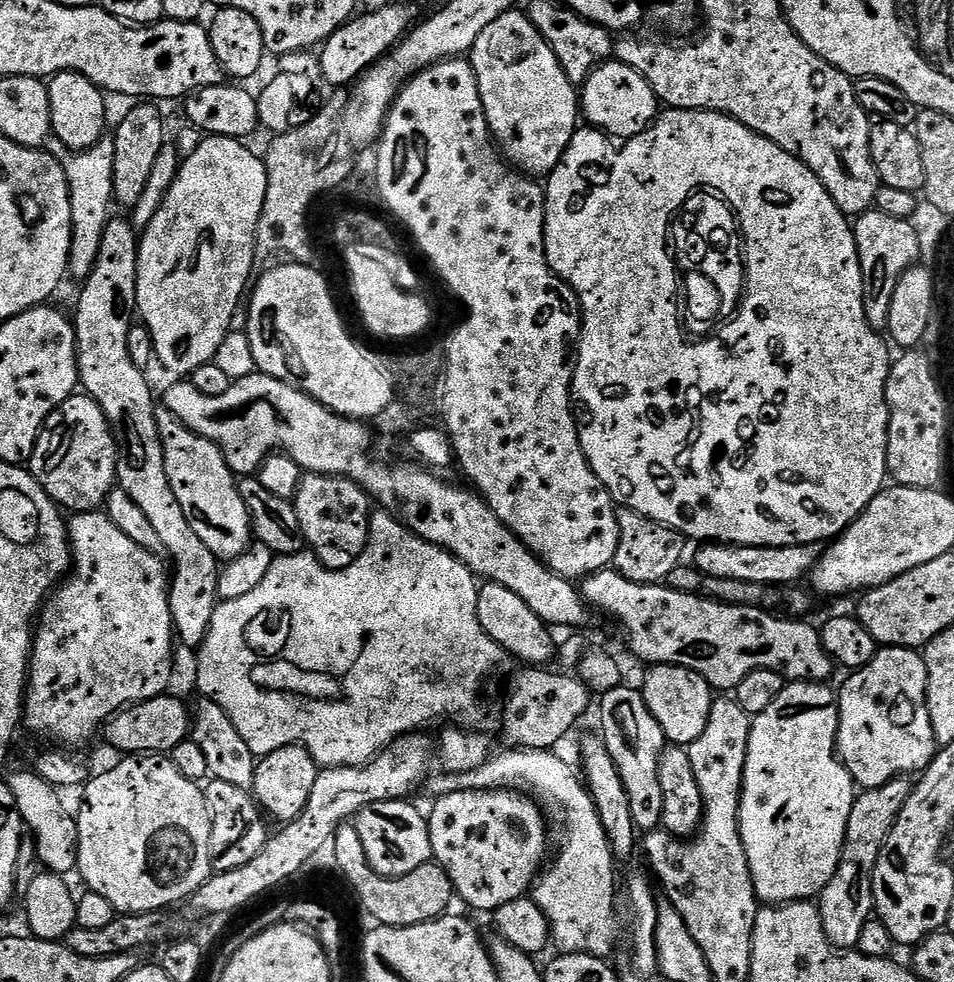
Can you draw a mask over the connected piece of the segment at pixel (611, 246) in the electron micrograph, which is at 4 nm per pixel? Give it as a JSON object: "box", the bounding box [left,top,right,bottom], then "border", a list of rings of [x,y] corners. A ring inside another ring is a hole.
{"box":[544,108,890,546],"border":[[[668,108],[657,115],[656,123],[647,128],[642,134],[627,137],[621,148],[616,148],[617,141],[609,138],[605,133],[591,127],[577,127],[573,134],[569,148],[562,154],[561,160],[551,173],[546,176],[546,191],[544,194],[544,253],[552,271],[575,290],[580,300],[582,313],[582,327],[578,337],[578,351],[574,356],[574,371],[572,374],[572,398],[584,411],[578,420],[580,429],[580,445],[588,459],[588,465],[594,474],[606,486],[617,505],[631,508],[640,516],[647,516],[649,520],[657,520],[659,524],[666,524],[675,532],[680,532],[689,541],[719,542],[721,544],[749,544],[750,546],[798,546],[799,544],[820,544],[831,542],[840,533],[848,529],[857,518],[865,512],[868,504],[885,487],[889,479],[888,474],[888,403],[886,402],[886,382],[890,367],[889,345],[885,337],[877,329],[868,324],[864,309],[864,275],[856,249],[856,233],[849,217],[830,198],[826,186],[822,186],[820,179],[804,165],[801,160],[794,158],[782,146],[770,142],[765,136],[759,136],[742,122],[732,116],[724,116],[720,112],[695,112],[689,108]],[[731,311],[736,312],[736,320],[732,320],[717,336],[709,340],[697,339],[690,346],[680,340],[680,326],[689,328],[694,334],[700,334],[711,326],[713,318],[726,316]]]}

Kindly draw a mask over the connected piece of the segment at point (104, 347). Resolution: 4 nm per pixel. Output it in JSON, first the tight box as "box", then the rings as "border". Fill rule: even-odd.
{"box":[74,219,221,650],"border":[[[109,219],[104,227],[102,242],[98,246],[98,258],[94,262],[94,270],[83,281],[80,292],[80,301],[76,304],[76,316],[74,315],[74,327],[76,330],[76,365],[80,367],[79,387],[102,410],[102,414],[108,419],[108,425],[112,428],[112,434],[118,445],[119,459],[116,461],[116,479],[118,487],[126,490],[134,502],[150,518],[158,538],[162,538],[162,546],[165,553],[172,555],[171,567],[174,571],[170,576],[168,589],[168,601],[170,602],[170,614],[172,615],[172,627],[177,641],[180,640],[186,647],[192,650],[199,649],[204,643],[206,634],[210,630],[210,622],[214,618],[214,610],[218,603],[217,592],[219,590],[219,576],[221,565],[216,555],[190,530],[190,522],[182,514],[182,506],[178,506],[178,498],[174,498],[174,490],[170,490],[170,482],[166,478],[166,462],[162,442],[156,425],[157,405],[152,404],[152,388],[148,385],[145,369],[134,366],[130,362],[130,349],[126,346],[126,338],[134,326],[134,313],[136,306],[136,283],[138,282],[138,254],[140,242],[137,229],[131,219]]]}

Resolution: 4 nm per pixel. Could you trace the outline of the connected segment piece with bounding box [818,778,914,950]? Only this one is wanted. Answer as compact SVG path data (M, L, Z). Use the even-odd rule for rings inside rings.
M897 778L877 788L861 791L857 795L854 806L850 810L850 822L846 826L846 838L840 865L834 878L830 878L830 882L820 891L818 897L822 930L831 942L833 949L855 949L858 937L862 934L862 926L866 926L866 922L873 919L874 866L878 866L882 846L902 810L902 806L906 806L906 798L910 798L913 787L911 779Z

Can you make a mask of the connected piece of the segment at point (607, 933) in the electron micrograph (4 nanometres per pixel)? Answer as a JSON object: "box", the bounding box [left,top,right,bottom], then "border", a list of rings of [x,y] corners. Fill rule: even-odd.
{"box":[431,748,620,958],"border":[[[526,748],[523,750],[508,750],[501,756],[493,755],[481,768],[473,768],[471,772],[459,774],[440,774],[437,780],[431,781],[436,794],[459,792],[462,788],[507,788],[509,790],[523,790],[528,794],[545,792],[556,804],[564,807],[564,816],[568,819],[568,837],[564,840],[564,849],[551,861],[552,872],[545,871],[534,885],[534,899],[540,909],[548,916],[548,923],[552,925],[551,937],[561,944],[565,953],[588,952],[591,956],[601,958],[611,957],[616,948],[616,939],[620,936],[620,924],[616,921],[616,864],[617,857],[612,851],[612,843],[608,840],[606,830],[600,821],[598,810],[592,801],[592,795],[578,775],[577,769],[567,764],[552,750]]]}

